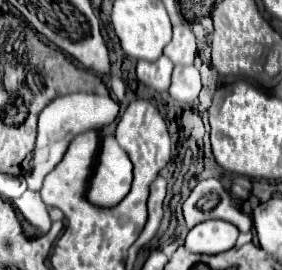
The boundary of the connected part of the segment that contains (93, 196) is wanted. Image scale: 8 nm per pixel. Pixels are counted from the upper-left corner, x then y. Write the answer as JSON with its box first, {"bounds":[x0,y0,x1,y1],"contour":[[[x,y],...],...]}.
{"bounds":[86,136,132,208],"contour":[[[114,136],[102,140],[98,166],[90,178],[86,200],[98,208],[116,206],[128,192],[132,184],[132,162],[128,154],[120,148]]]}

